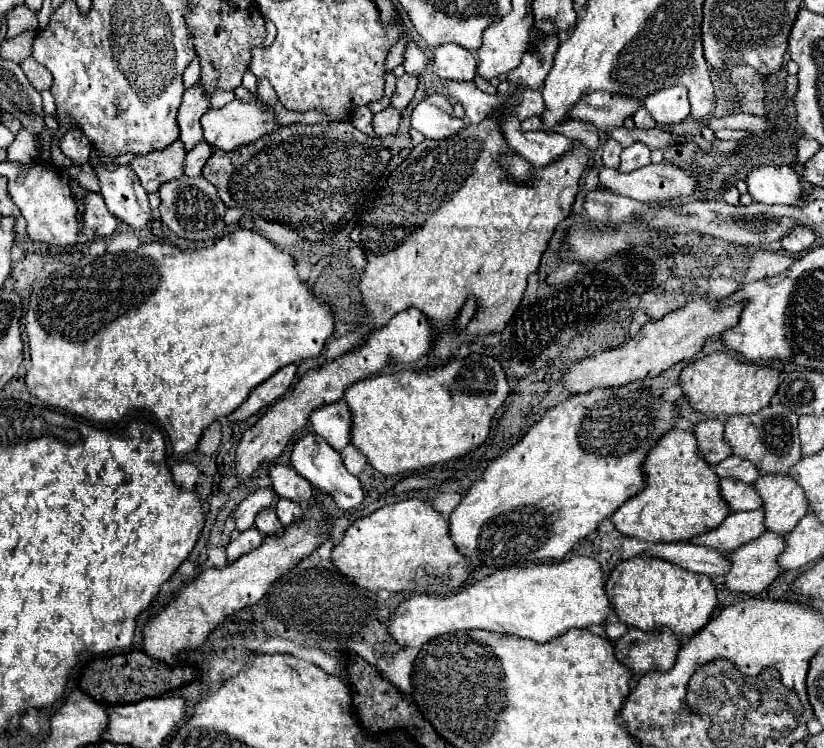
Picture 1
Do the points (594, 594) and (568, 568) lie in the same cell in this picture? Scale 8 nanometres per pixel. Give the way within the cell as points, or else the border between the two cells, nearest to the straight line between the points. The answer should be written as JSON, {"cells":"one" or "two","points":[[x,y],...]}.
{"cells":"one","points":[[582,582]]}

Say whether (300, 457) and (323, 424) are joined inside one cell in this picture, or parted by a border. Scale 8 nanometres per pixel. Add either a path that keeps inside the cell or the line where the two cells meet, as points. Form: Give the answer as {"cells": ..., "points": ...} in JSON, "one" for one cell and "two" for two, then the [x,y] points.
{"cells":"two","points":[[311,430],[323,437],[333,449],[340,452]]}

